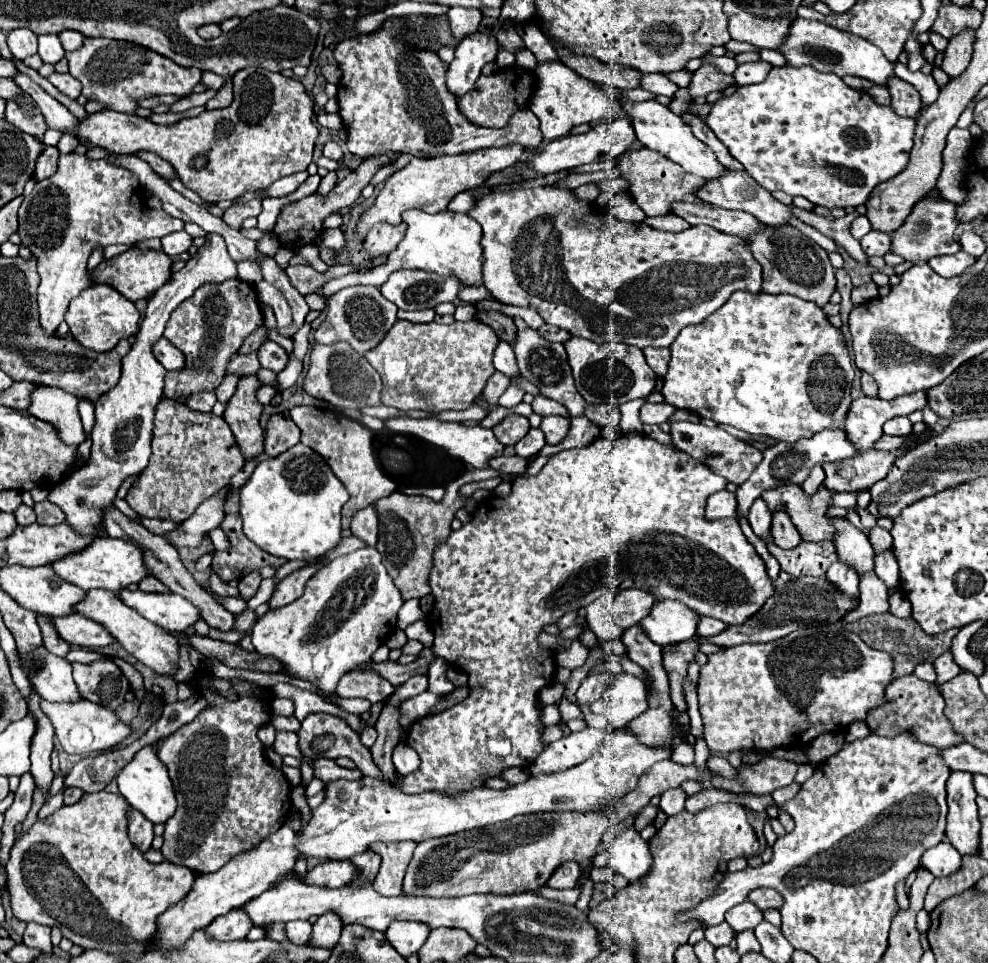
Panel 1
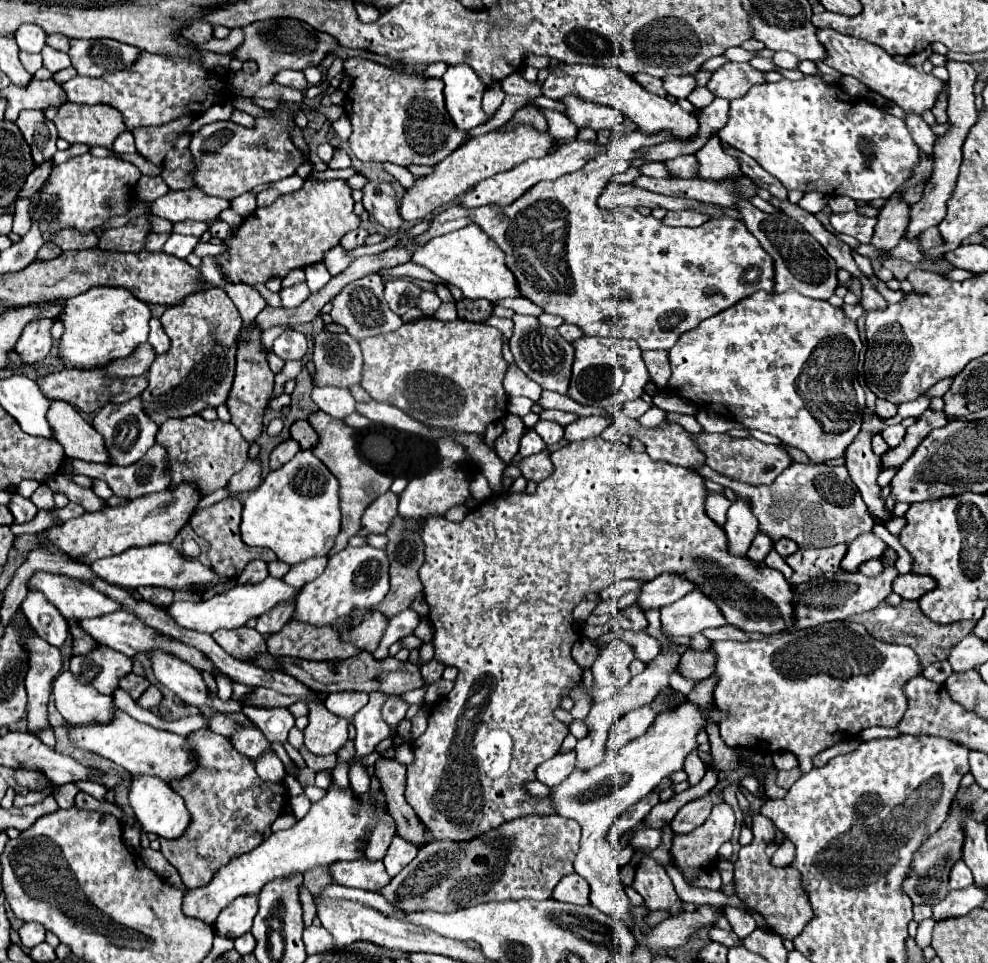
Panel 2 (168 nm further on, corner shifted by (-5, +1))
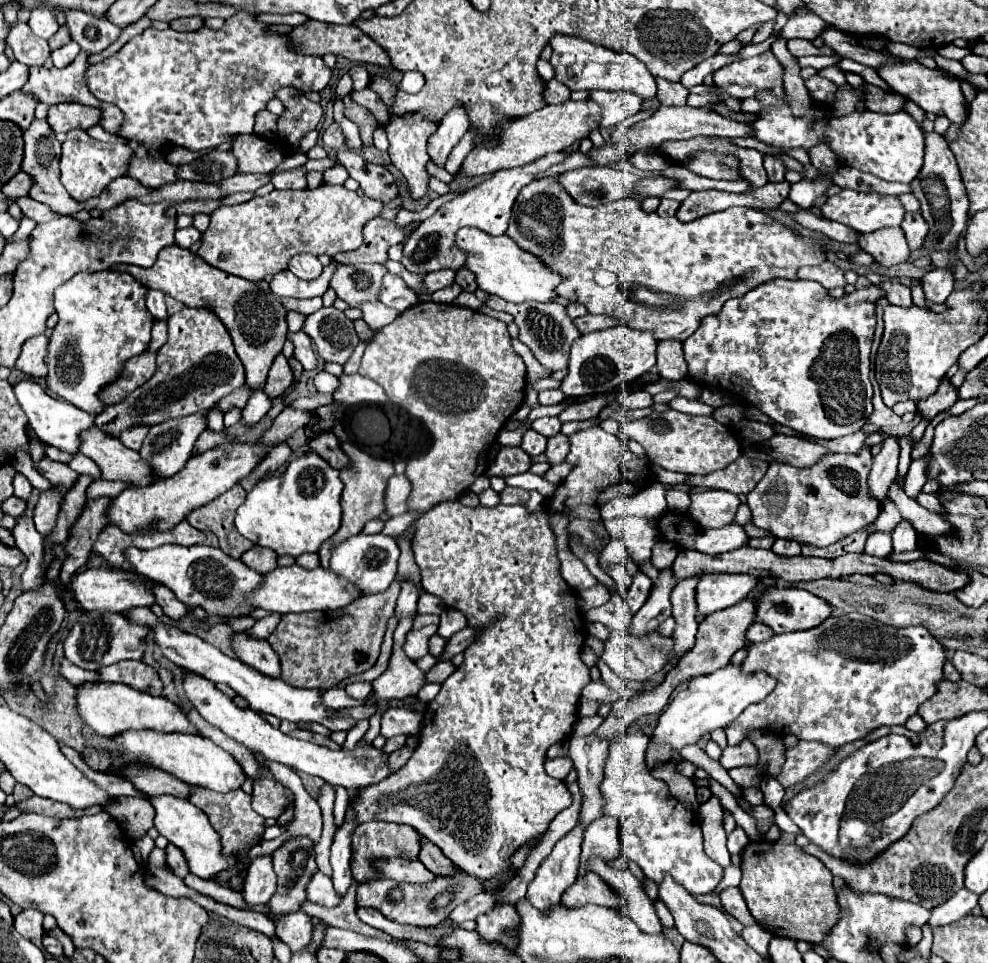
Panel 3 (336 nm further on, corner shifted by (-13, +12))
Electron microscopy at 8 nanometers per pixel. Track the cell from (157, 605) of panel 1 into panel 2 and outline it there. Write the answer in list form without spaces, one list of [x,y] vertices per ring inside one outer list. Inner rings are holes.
[[[266,577],[262,583],[258,585],[236,585],[234,589],[220,593],[212,599],[206,601],[174,601],[168,607],[164,607],[164,611],[180,625],[186,629],[194,629],[200,633],[214,633],[220,627],[242,627],[246,625],[246,621],[250,617],[260,617],[266,611],[270,611],[274,605],[282,603],[282,601],[290,601],[292,597],[298,595],[298,589],[286,585],[282,579],[276,577]]]

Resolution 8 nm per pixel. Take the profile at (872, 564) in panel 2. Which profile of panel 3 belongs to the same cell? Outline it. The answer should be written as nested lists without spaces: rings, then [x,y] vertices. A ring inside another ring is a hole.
[[[872,532],[872,534],[868,534],[864,552],[870,554],[870,556],[886,558],[892,552],[892,538],[890,538],[890,534],[886,534],[886,532]]]

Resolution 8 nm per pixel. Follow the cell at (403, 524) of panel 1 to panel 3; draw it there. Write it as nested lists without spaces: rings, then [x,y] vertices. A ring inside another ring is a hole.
[[[394,580],[384,592],[360,596],[348,608],[308,614],[282,616],[276,630],[266,638],[280,656],[282,678],[296,688],[314,688],[326,692],[342,680],[372,668],[380,656],[386,622],[394,614],[400,582]]]

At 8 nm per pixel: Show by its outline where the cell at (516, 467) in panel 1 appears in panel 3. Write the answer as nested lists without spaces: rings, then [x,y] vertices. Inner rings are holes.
[[[564,434],[548,438],[548,448],[546,448],[546,458],[550,464],[560,464],[566,460],[570,452],[570,438]]]

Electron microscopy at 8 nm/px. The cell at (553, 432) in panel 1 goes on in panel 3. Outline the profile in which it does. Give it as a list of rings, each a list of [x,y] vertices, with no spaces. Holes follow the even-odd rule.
[[[552,416],[552,418],[538,418],[538,420],[532,422],[532,430],[540,432],[546,438],[556,436],[560,432],[560,426],[562,426],[562,422],[556,416]]]

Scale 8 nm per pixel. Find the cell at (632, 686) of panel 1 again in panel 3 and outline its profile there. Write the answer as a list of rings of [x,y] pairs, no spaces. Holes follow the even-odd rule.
[[[636,726],[612,742],[604,768],[604,780],[600,784],[604,798],[602,814],[614,816],[620,822],[622,852],[630,862],[636,862],[642,868],[646,878],[660,884],[664,874],[670,874],[674,882],[684,886],[692,896],[710,894],[720,884],[724,870],[704,852],[696,812],[688,812],[668,792],[668,784],[664,784],[664,780],[650,776],[644,762],[646,748],[648,736]]]

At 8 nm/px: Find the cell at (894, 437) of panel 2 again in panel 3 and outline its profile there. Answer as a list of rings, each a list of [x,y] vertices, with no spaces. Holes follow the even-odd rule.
[[[890,436],[882,442],[882,450],[874,456],[874,464],[868,476],[868,492],[878,502],[886,498],[888,488],[898,474],[898,454],[898,436]]]

